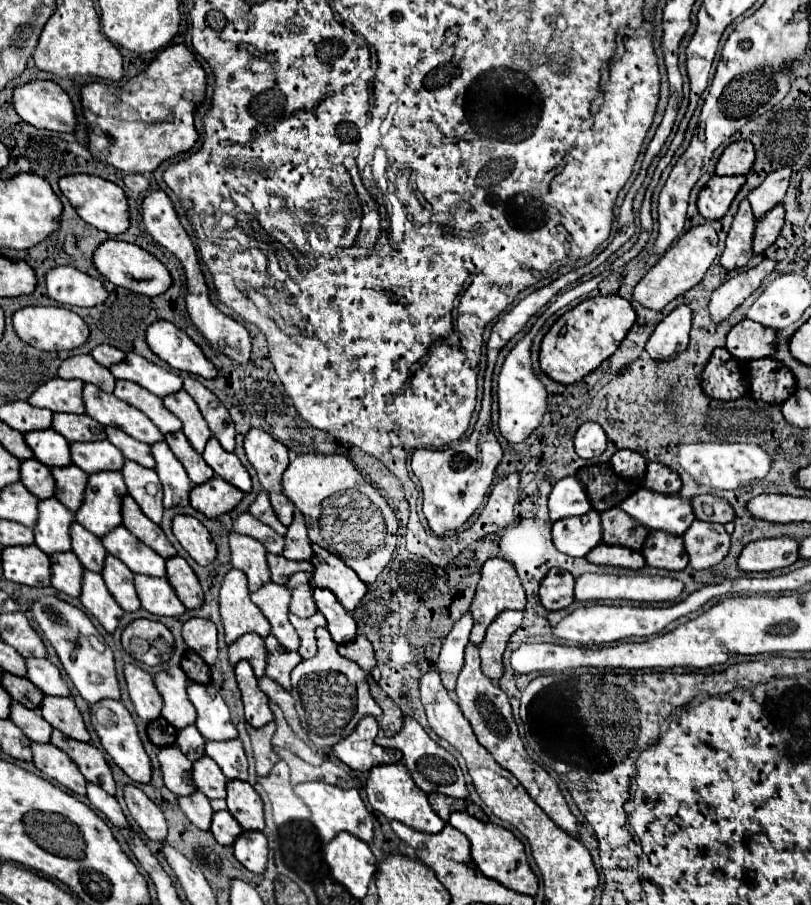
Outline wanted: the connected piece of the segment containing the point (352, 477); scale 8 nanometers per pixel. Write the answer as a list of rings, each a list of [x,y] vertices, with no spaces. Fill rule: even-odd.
[[[338,454],[296,456],[282,478],[284,496],[304,514],[314,544],[336,554],[364,584],[376,582],[396,548],[398,520],[388,502],[362,478],[354,464]]]

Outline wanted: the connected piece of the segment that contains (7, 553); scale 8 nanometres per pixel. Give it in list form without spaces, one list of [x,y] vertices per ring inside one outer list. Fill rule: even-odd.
[[[8,546],[2,552],[4,578],[26,586],[50,584],[50,558],[36,546]]]

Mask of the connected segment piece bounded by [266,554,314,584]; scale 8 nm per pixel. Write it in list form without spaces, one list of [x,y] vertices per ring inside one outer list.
[[[268,554],[266,560],[268,560],[268,566],[270,566],[272,582],[276,582],[276,584],[286,584],[286,580],[292,574],[300,572],[300,570],[306,570],[306,572],[312,572],[314,570],[314,566],[310,562],[292,562],[292,560],[286,560],[284,556]]]

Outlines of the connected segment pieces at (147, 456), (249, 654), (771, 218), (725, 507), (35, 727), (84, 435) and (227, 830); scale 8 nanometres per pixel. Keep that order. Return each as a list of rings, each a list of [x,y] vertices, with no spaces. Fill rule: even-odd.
[[[106,426],[104,432],[106,432],[108,440],[110,440],[116,448],[120,448],[120,452],[124,454],[124,458],[128,458],[128,460],[132,460],[132,462],[138,462],[138,464],[142,464],[142,466],[146,466],[146,468],[154,468],[156,462],[154,462],[154,458],[152,458],[152,454],[150,454],[150,446],[148,446],[148,444],[134,440],[132,436],[128,436],[126,432],[122,432],[122,430],[116,428],[116,426]]]
[[[244,634],[234,644],[230,644],[230,664],[236,666],[240,660],[248,660],[258,678],[264,676],[266,668],[266,648],[264,638],[258,634]]]
[[[774,206],[774,210],[770,210],[764,218],[760,218],[756,222],[754,228],[754,254],[764,252],[770,244],[776,242],[780,230],[784,226],[784,206]]]
[[[694,496],[692,498],[692,510],[694,510],[694,516],[698,520],[704,520],[704,522],[718,522],[718,524],[726,524],[734,518],[734,510],[732,506],[722,500],[722,498],[716,498],[716,496]]]
[[[18,702],[10,706],[10,720],[32,740],[32,742],[50,742],[52,726],[36,710],[28,710]]]
[[[54,414],[52,420],[52,428],[56,432],[60,432],[68,442],[90,442],[90,440],[104,440],[104,432],[102,426],[96,424],[96,420],[92,420],[90,416],[82,414]],[[94,428],[100,428],[100,432],[92,432]]]
[[[220,810],[220,812],[216,812],[214,814],[214,818],[212,818],[212,834],[214,834],[214,838],[220,842],[220,844],[224,844],[224,846],[228,846],[228,844],[232,844],[234,840],[236,840],[236,836],[242,832],[242,826],[232,818],[232,814],[228,812],[228,810]]]

